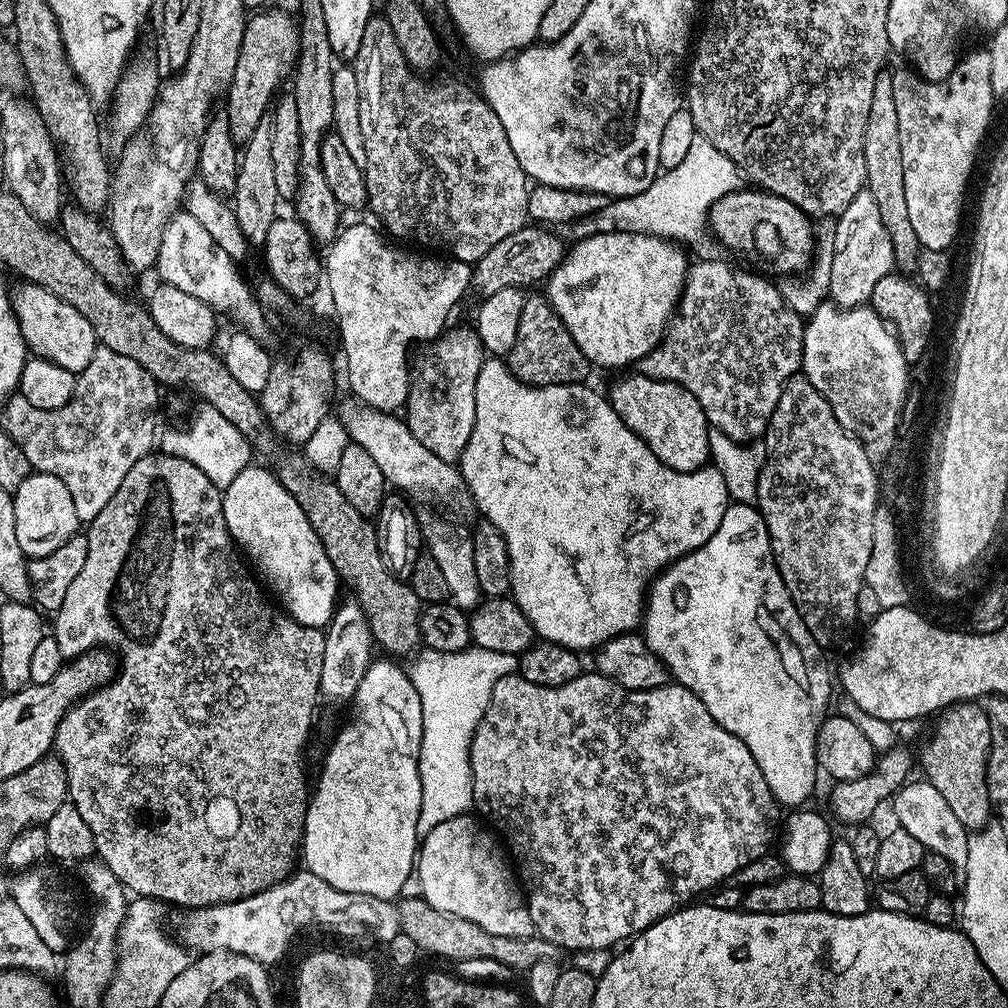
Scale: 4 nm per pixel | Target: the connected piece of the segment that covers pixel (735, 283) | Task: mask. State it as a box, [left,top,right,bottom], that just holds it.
[638,258,805,442]

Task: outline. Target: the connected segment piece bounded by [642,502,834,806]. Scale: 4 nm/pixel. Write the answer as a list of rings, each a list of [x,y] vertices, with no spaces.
[[[729,503],[726,514],[722,514],[722,522],[718,522],[718,530],[714,530],[711,538],[702,546],[698,546],[698,550],[687,552],[681,560],[669,564],[653,579],[646,593],[642,635],[650,650],[654,650],[654,654],[658,654],[658,658],[662,658],[662,662],[668,667],[671,679],[681,684],[683,688],[689,688],[704,703],[706,710],[710,710],[714,722],[718,722],[730,734],[737,736],[750,750],[750,754],[754,754],[754,762],[758,762],[758,770],[762,770],[762,778],[766,778],[766,786],[770,786],[773,801],[781,805],[792,804],[788,806],[803,805],[800,803],[816,788],[816,776],[818,777],[816,729],[824,721],[825,716],[829,715],[834,676],[833,673],[832,676],[828,673],[828,664],[824,661],[825,649],[820,648],[818,642],[814,642],[814,638],[810,638],[810,630],[806,630],[806,622],[802,622],[782,582],[782,574],[774,562],[770,534],[766,530],[766,522],[760,517],[759,508],[750,504]]]

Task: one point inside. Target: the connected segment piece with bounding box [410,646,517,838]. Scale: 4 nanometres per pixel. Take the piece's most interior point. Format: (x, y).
(454, 687)

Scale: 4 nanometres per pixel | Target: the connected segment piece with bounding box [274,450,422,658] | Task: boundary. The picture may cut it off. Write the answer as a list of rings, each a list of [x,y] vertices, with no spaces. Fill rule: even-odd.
[[[288,450],[284,460],[274,465],[274,471],[280,485],[292,495],[294,502],[302,506],[302,514],[314,526],[326,558],[334,566],[337,577],[352,587],[351,595],[362,606],[372,631],[372,639],[377,645],[385,648],[392,658],[404,656],[407,652],[415,653],[421,647],[420,610],[422,601],[408,584],[407,579],[396,576],[386,570],[380,553],[378,528],[369,517],[358,514],[350,502],[346,502],[342,490],[338,490],[331,475],[317,472],[316,468],[305,457],[303,451]]]

